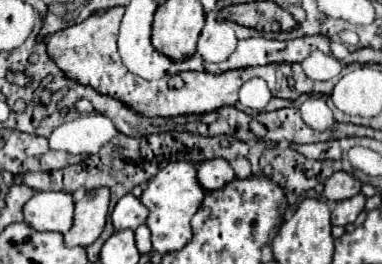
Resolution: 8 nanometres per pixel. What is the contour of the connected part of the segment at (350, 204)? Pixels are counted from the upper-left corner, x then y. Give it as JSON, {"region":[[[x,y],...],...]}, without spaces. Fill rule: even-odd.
{"region":[[[362,192],[352,198],[336,202],[336,206],[332,210],[332,224],[334,226],[352,224],[356,220],[356,216],[360,214],[360,210],[364,210],[364,204],[366,204],[366,196]]]}

